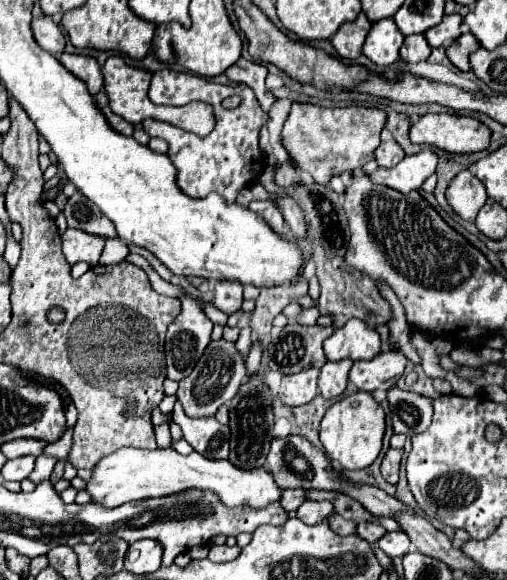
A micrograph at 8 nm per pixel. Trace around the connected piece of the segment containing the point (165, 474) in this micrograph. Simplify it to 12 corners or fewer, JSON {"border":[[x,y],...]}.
{"border":[[120,448],[86,482],[116,508],[184,488],[230,508],[282,496],[264,468],[172,448]]}

